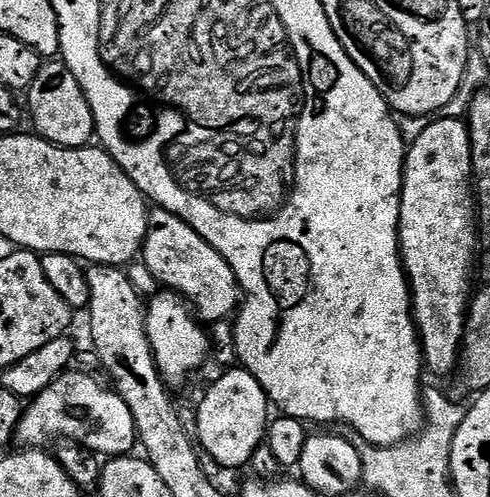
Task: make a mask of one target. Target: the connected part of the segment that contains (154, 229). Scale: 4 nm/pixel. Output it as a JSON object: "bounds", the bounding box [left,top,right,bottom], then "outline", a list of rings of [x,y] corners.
{"bounds":[141,208,241,323],"outline":[[[155,208],[148,213],[141,262],[147,265],[148,272],[163,285],[160,287],[186,300],[190,309],[204,323],[219,322],[227,317],[230,319],[241,305],[239,282],[225,256],[221,256],[221,252],[217,252],[217,248],[206,242],[189,223],[167,210]]]}

